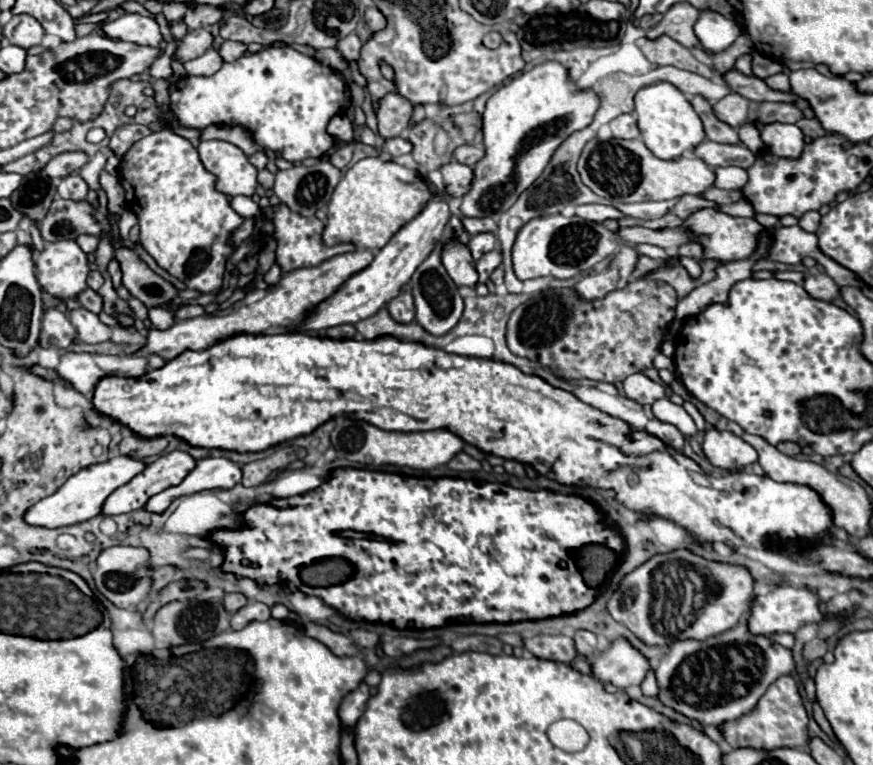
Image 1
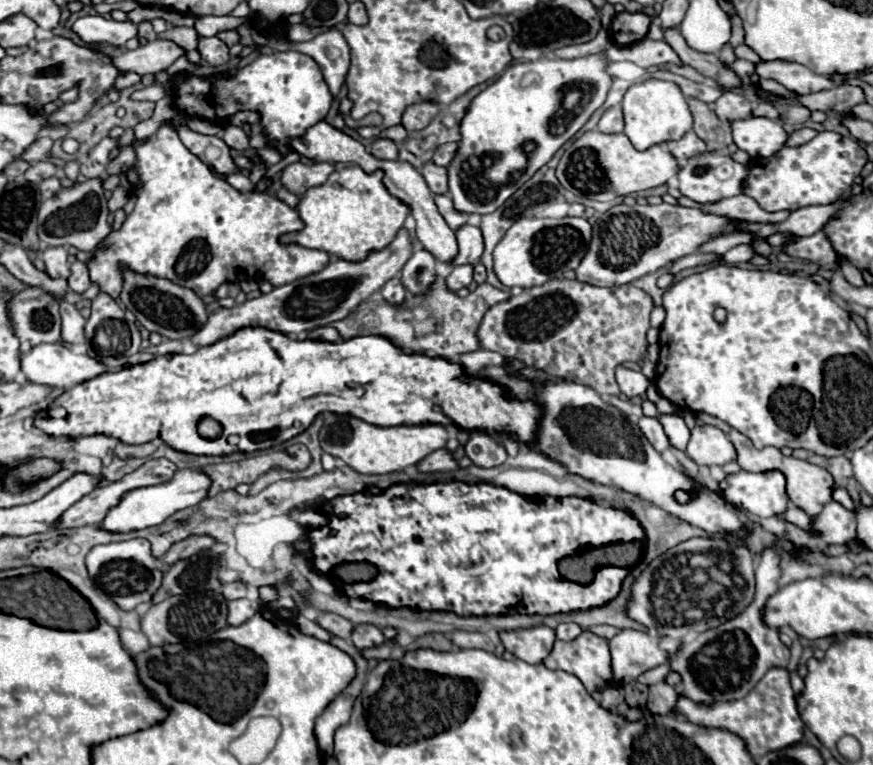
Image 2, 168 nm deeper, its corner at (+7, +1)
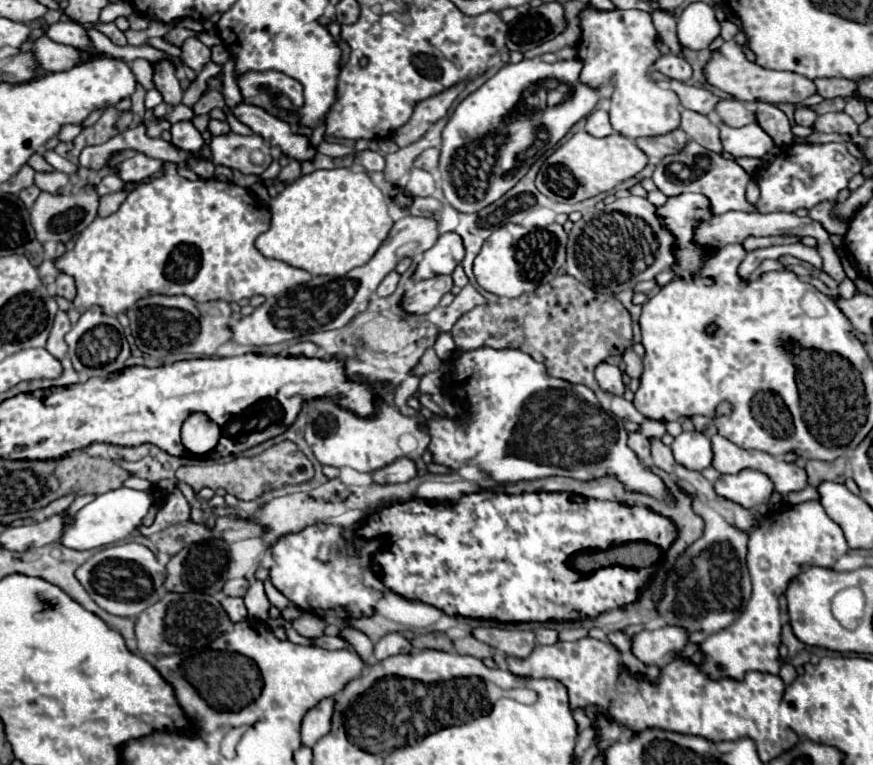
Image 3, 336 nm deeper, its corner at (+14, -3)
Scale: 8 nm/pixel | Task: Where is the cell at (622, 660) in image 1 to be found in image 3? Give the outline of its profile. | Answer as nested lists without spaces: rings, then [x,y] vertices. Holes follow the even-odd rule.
[[[664,626],[658,630],[642,630],[630,638],[632,654],[646,666],[654,664],[664,668],[686,646],[688,634],[676,626]]]

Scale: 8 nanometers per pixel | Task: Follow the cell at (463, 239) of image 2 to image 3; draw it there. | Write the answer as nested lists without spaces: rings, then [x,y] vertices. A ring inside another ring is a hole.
[[[456,232],[440,234],[438,242],[424,252],[416,266],[412,280],[426,280],[438,274],[452,274],[452,270],[464,260],[464,242]]]

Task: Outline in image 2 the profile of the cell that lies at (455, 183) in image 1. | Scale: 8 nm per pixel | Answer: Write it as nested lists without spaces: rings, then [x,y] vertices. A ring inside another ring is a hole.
[[[427,162],[421,168],[421,174],[433,194],[447,194],[447,170],[443,166],[435,166],[433,162]]]

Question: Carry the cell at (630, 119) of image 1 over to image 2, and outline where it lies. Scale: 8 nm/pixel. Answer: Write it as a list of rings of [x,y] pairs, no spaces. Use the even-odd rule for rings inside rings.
[[[611,106],[603,112],[601,120],[599,120],[599,132],[605,132],[605,134],[617,134],[617,132],[623,132],[623,112],[621,112],[621,106]]]

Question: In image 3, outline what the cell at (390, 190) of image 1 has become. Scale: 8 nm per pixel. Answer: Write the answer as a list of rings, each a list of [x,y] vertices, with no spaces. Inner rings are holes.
[[[350,168],[316,170],[284,186],[282,192],[270,200],[272,224],[268,232],[258,236],[256,248],[266,258],[282,260],[294,268],[308,270],[310,274],[344,276],[352,268],[364,266],[388,236],[394,224],[394,220],[388,214],[388,204],[390,204],[390,198],[378,186],[374,186],[374,182],[366,172],[354,172]]]

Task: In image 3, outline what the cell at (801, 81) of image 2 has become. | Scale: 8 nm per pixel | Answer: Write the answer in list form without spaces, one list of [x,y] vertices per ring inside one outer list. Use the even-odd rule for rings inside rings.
[[[734,40],[730,42],[724,42],[722,48],[718,48],[716,52],[712,52],[712,60],[708,62],[706,66],[706,78],[712,86],[732,94],[736,100],[744,100],[744,102],[770,102],[770,104],[782,104],[782,102],[788,102],[788,104],[796,104],[800,100],[804,100],[806,96],[812,96],[816,92],[816,86],[812,80],[796,74],[796,72],[778,72],[778,70],[768,70],[768,68],[762,68],[754,62],[748,62],[744,58],[744,52],[740,46],[732,44]]]

